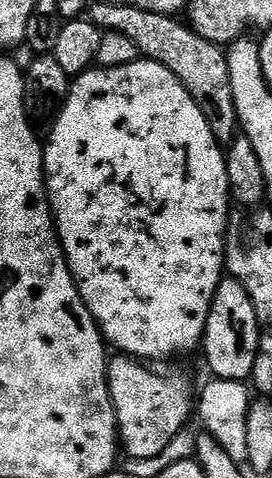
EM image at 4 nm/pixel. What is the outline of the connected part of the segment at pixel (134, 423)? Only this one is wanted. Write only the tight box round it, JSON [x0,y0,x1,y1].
[108,354,194,460]

